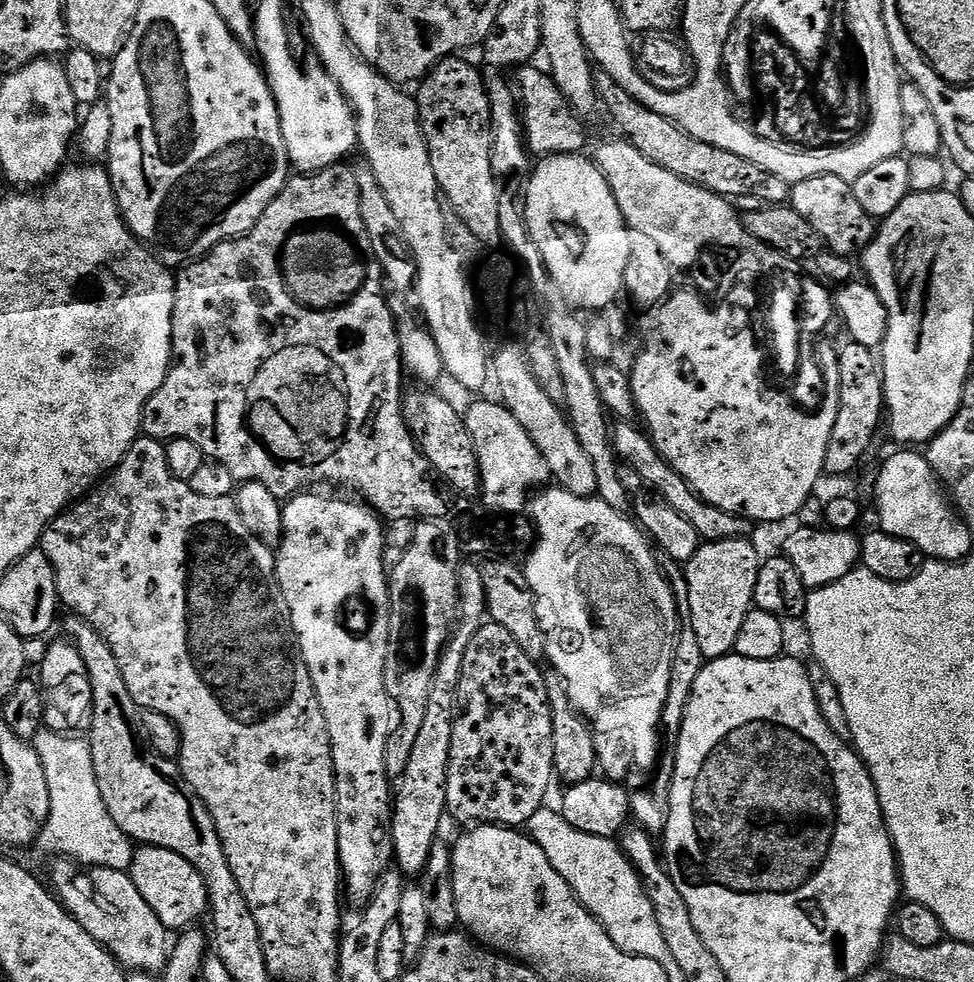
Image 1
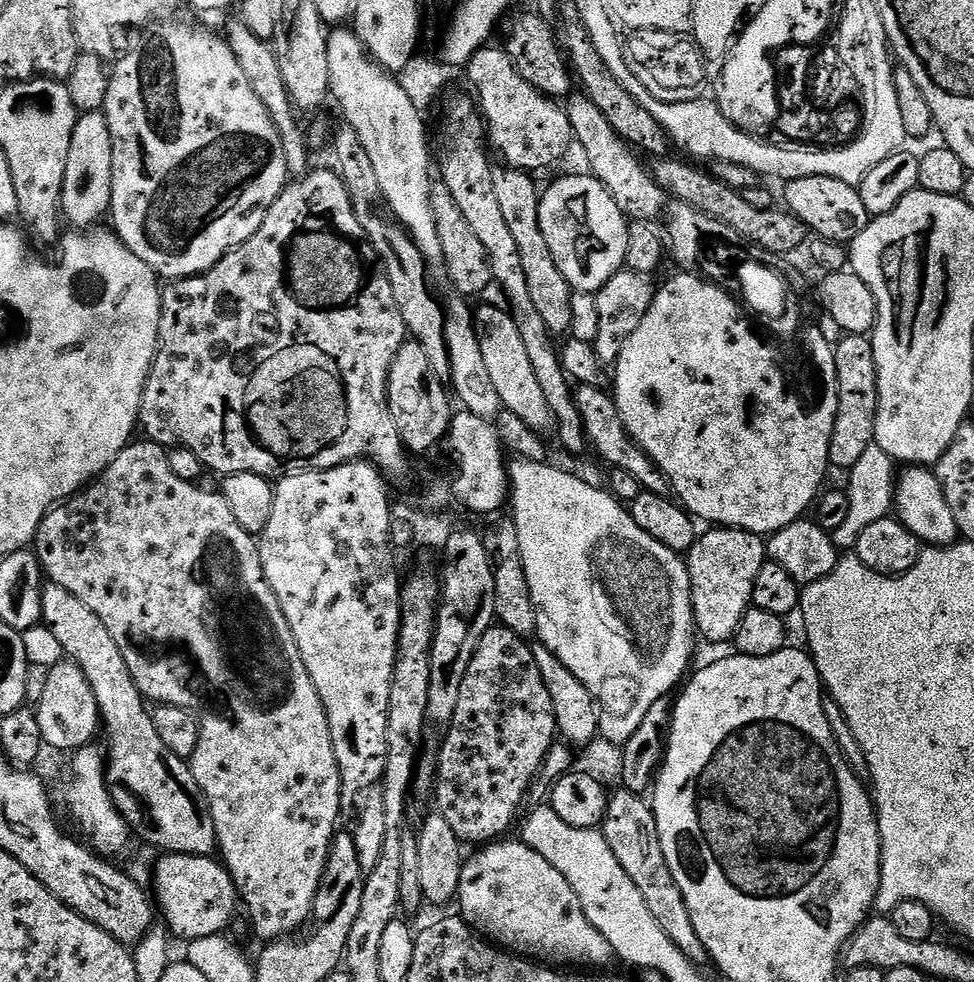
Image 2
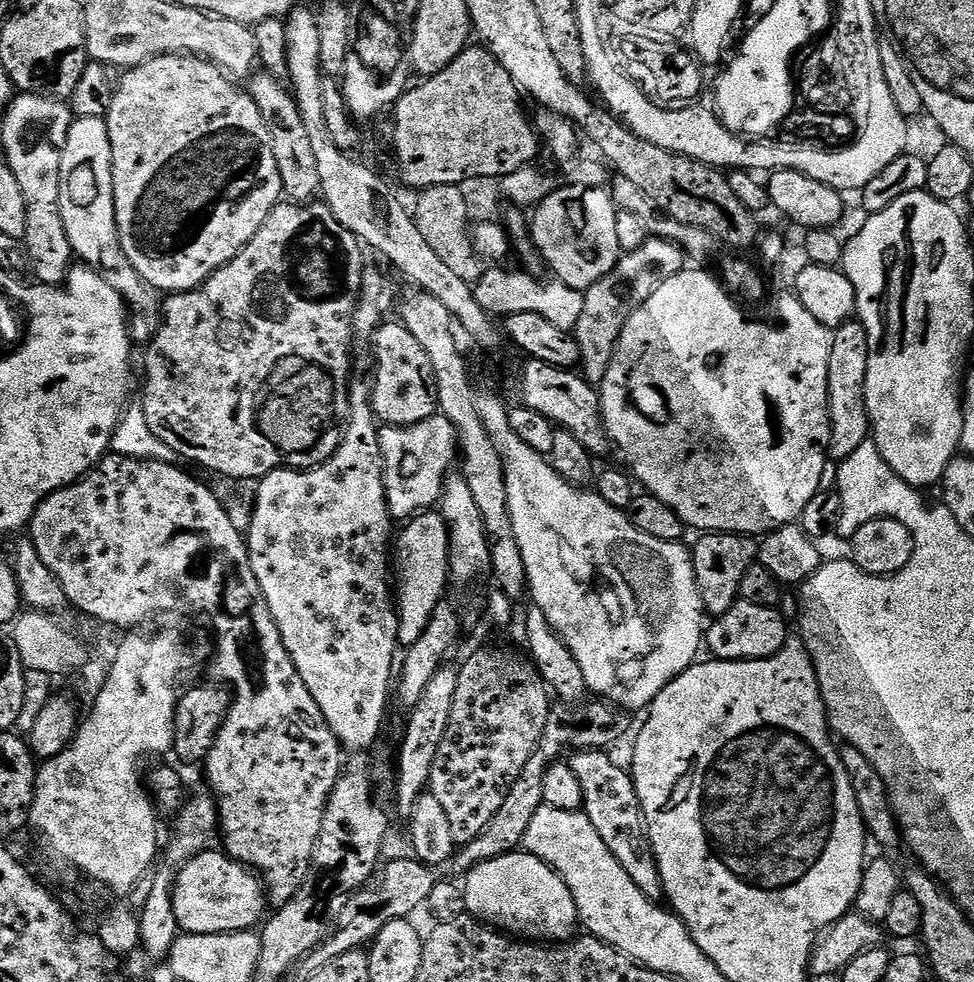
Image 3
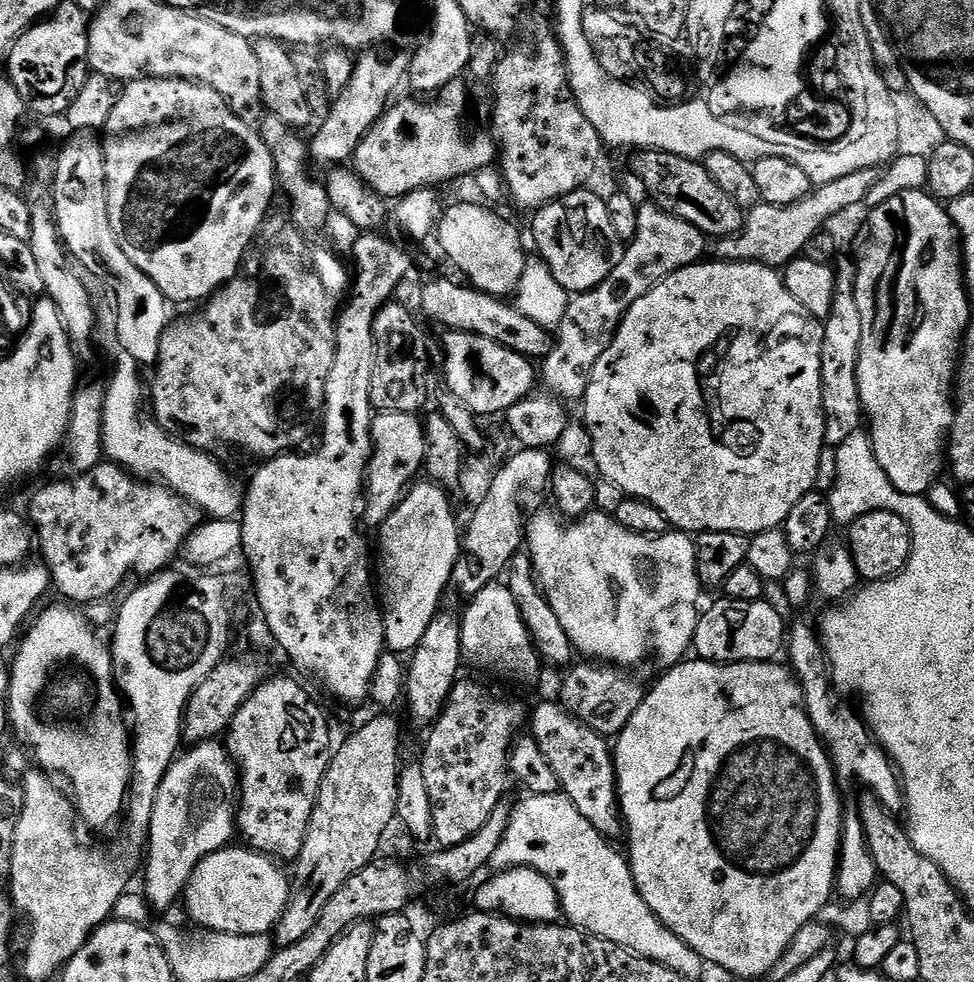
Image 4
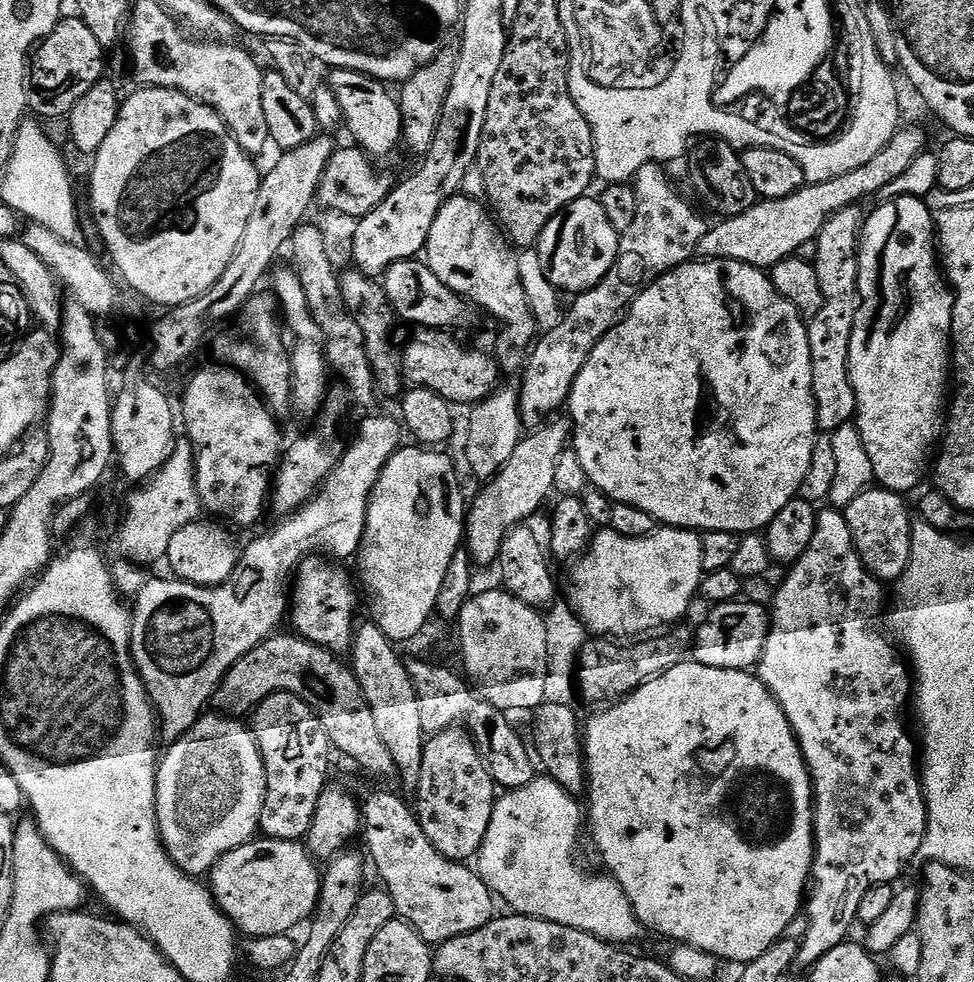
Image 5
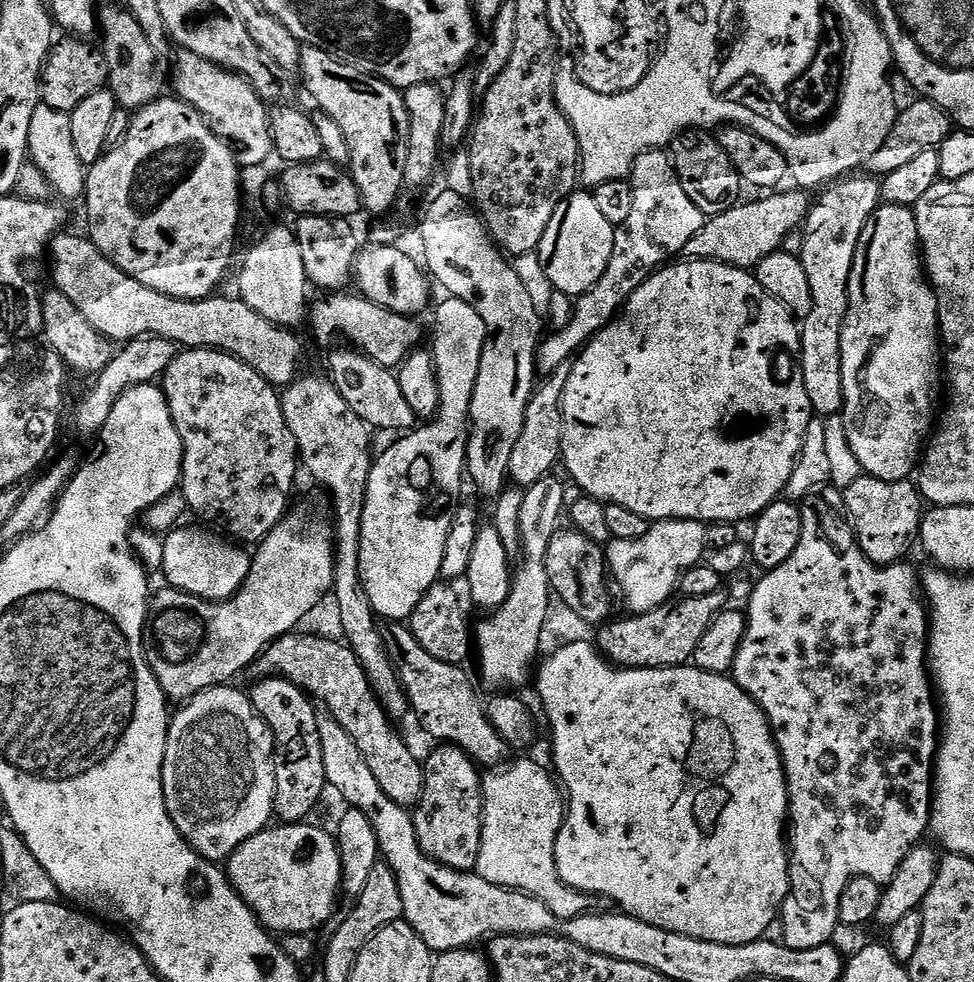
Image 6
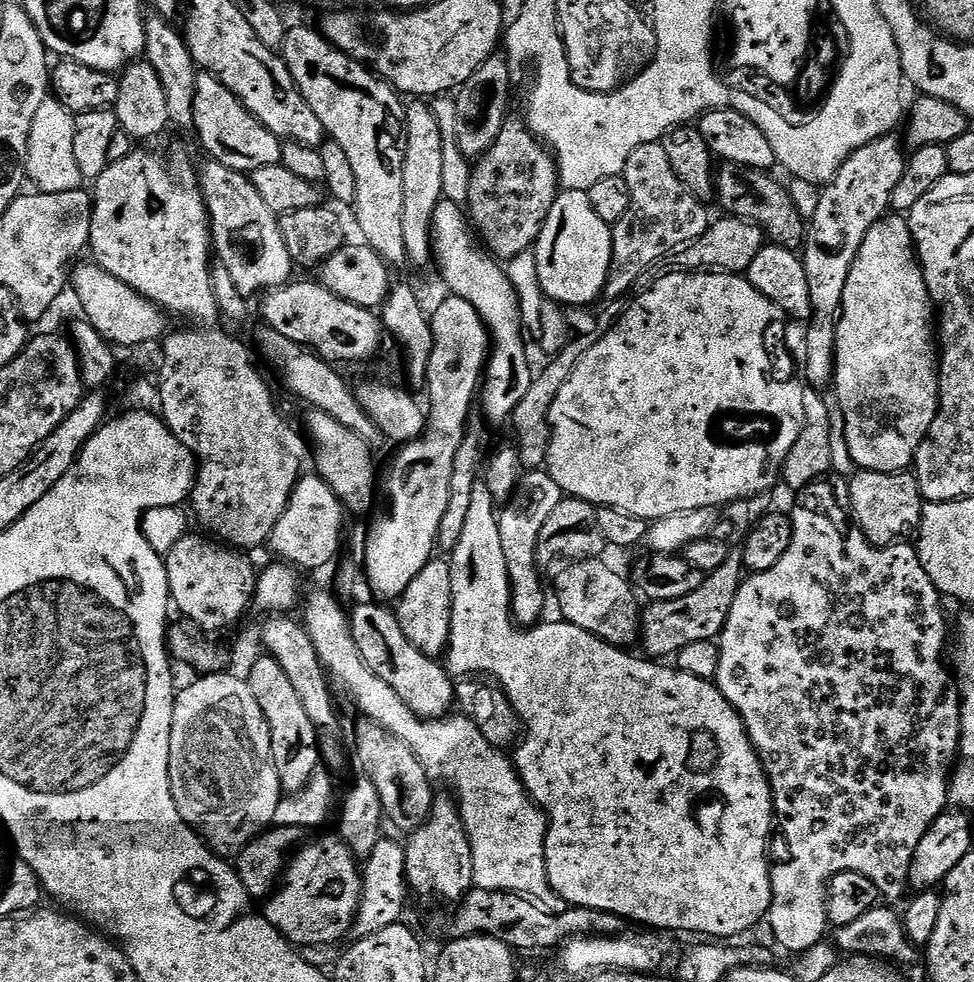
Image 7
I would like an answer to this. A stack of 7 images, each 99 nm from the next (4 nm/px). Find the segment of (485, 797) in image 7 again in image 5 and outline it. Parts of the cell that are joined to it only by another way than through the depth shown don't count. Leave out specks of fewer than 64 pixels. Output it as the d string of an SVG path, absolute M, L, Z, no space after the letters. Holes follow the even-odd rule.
M537 778L526 786L505 791L503 795L497 799L496 805L494 806L494 814L490 818L490 826L486 830L486 838L482 842L480 851L474 860L475 871L478 873L483 884L492 892L493 897L500 899L501 896L501 898L512 907L509 909L511 909L513 913L521 916L533 916L539 920L545 920L546 922L558 922L562 926L570 926L574 930L582 930L586 934L596 936L600 940L607 940L617 946L627 945L627 940L634 939L639 932L642 932L641 922L634 914L630 898L622 890L622 886L617 880L612 879L611 875L608 874L595 876L592 872L583 872L583 870L580 869L580 864L576 861L576 843L580 840L580 816L582 820L582 808L576 805L576 800L577 797L573 795L573 793L566 791L558 782L547 778Z

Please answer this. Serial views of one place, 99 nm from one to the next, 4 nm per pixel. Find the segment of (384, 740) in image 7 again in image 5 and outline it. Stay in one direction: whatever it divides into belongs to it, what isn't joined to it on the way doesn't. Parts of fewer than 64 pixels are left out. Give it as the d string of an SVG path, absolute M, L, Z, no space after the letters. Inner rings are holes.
M273 634L267 640L263 640L250 654L238 658L234 666L222 678L220 685L216 688L214 704L224 714L231 714L236 718L244 718L256 711L259 704L266 698L270 698L276 692L288 692L291 696L297 696L302 702L312 707L312 713L322 722L322 726L328 735L329 745L336 748L344 756L349 756L360 768L365 768L372 776L397 775L394 766L394 758L390 758L390 750L386 742L382 742L382 734L378 734L378 726L374 722L374 714L362 694L362 686L358 682L355 672L347 663L344 664L339 655L310 641L302 639L295 634L280 636Z

